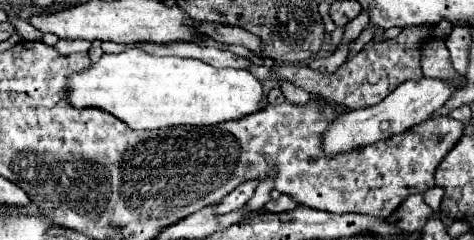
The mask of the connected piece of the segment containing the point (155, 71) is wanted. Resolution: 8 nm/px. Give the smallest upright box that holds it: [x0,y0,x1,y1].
[69,46,263,130]

